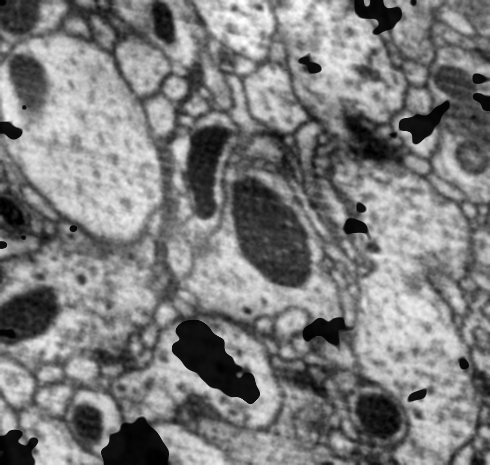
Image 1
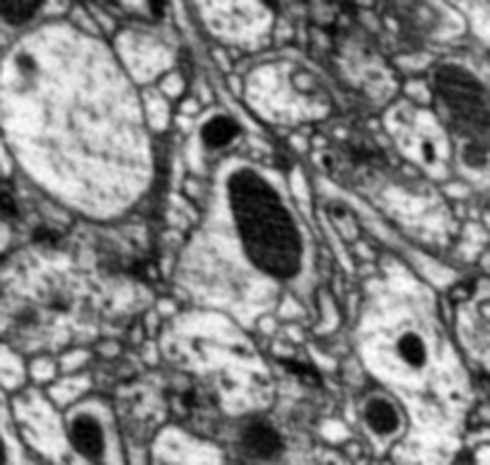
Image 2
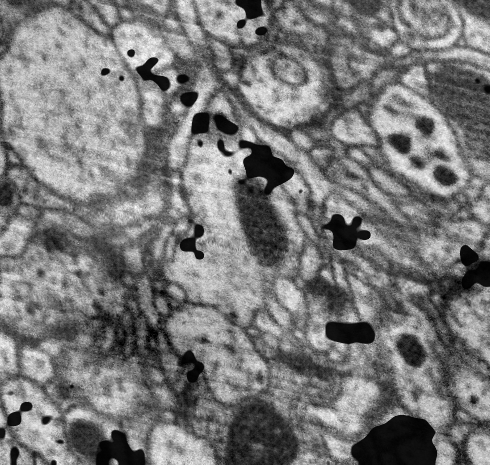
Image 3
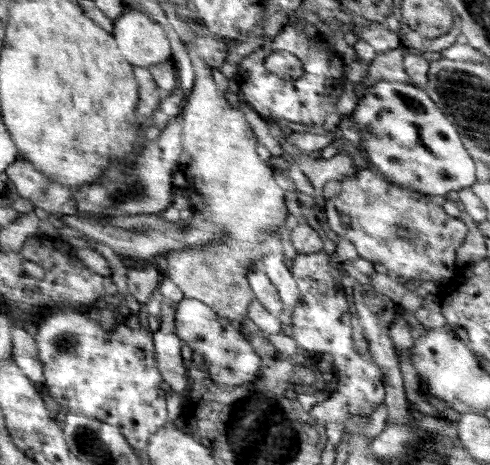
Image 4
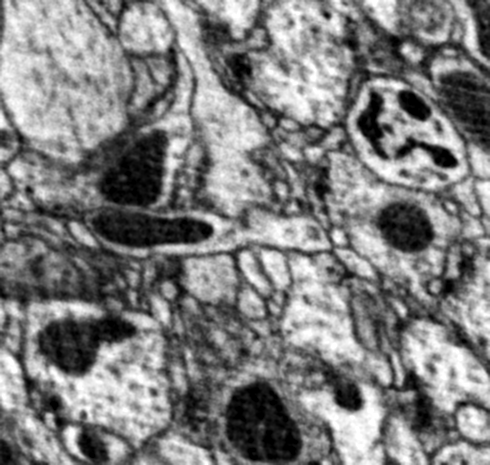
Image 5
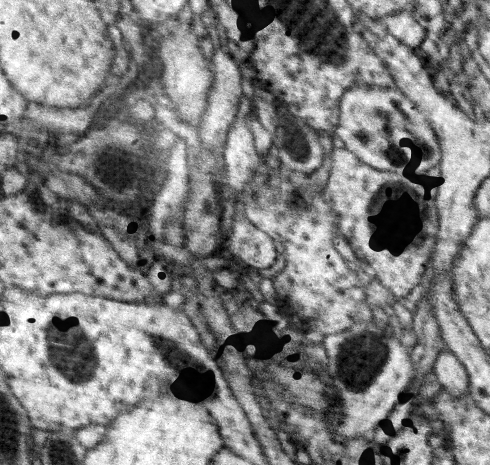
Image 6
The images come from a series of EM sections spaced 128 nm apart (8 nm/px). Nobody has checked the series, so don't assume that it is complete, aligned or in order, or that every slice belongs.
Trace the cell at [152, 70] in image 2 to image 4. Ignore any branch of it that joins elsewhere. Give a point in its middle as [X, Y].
[144, 41]

